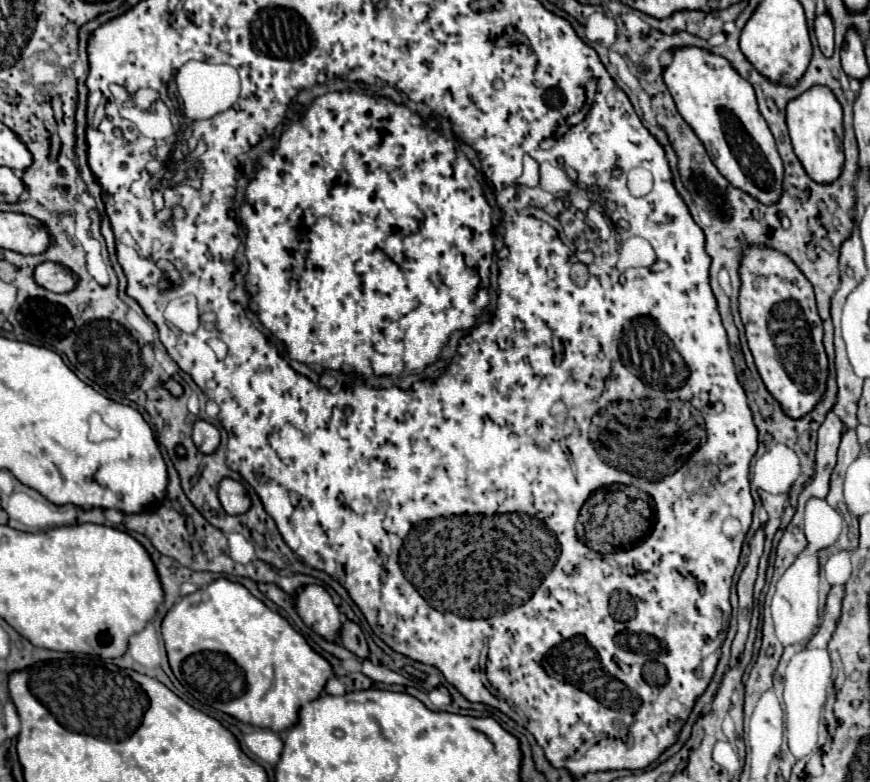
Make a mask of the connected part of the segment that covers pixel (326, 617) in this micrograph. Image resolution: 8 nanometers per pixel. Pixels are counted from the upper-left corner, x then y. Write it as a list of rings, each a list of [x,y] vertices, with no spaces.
[[[318,584],[304,586],[296,594],[294,604],[296,604],[298,616],[308,628],[316,630],[326,640],[338,638],[338,630],[342,626],[340,610],[336,608],[332,596],[322,586]]]

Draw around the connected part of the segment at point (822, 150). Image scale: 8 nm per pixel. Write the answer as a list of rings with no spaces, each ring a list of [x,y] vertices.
[[[814,86],[788,104],[786,120],[794,154],[802,162],[806,174],[820,184],[836,182],[836,178],[842,174],[844,168],[842,106],[838,104],[836,96],[826,86]]]

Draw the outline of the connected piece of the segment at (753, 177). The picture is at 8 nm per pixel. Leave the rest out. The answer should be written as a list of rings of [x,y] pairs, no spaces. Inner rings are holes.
[[[694,46],[674,50],[674,60],[664,70],[664,82],[680,116],[700,138],[720,174],[758,202],[776,204],[782,194],[784,166],[768,124],[758,112],[752,84],[726,58]]]

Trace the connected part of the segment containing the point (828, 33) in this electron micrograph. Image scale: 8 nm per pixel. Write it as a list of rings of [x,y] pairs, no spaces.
[[[820,14],[816,18],[814,32],[816,32],[818,46],[820,46],[822,54],[830,58],[834,54],[834,26],[832,26],[832,20],[830,20],[828,14]]]

